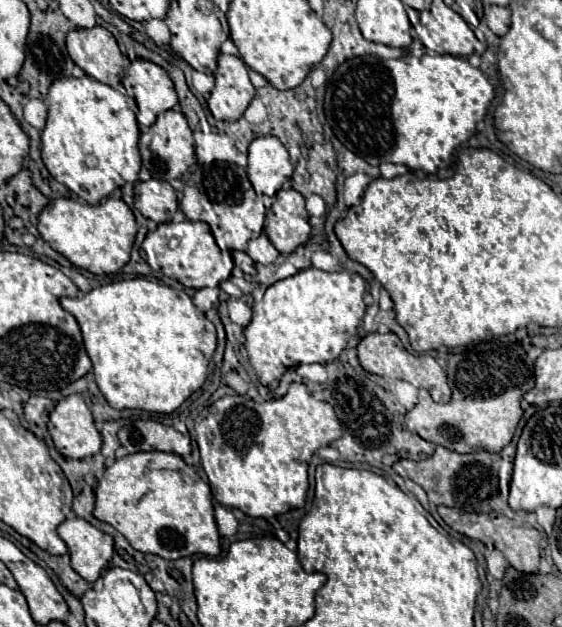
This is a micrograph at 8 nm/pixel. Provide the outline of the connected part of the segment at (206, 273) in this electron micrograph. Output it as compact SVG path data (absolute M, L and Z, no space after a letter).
M185 219L183 223L161 223L155 231L147 233L139 253L153 271L161 271L163 275L177 279L183 287L191 289L217 287L221 281L229 279L233 269L231 255L223 259L223 253L215 243L209 225L201 221L193 223Z

